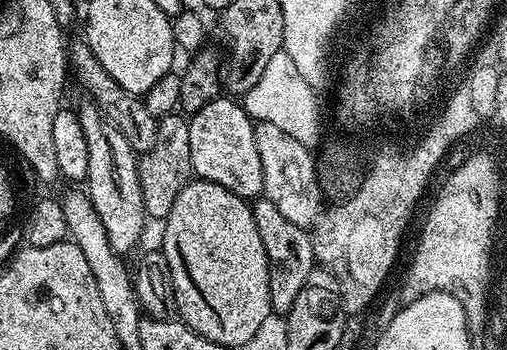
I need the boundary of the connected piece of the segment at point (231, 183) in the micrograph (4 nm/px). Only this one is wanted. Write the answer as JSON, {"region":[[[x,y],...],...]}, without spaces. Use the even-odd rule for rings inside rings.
{"region":[[[220,95],[189,118],[190,162],[201,180],[220,183],[220,187],[238,197],[254,199],[263,192],[264,183],[264,167],[260,167],[260,151],[256,149],[255,122],[239,102],[237,105],[229,99],[234,100]]]}

